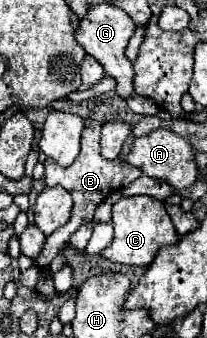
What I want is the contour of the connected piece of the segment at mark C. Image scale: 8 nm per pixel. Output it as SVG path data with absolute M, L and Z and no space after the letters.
M150 196L120 198L112 208L112 226L114 226L114 240L108 248L104 248L100 252L100 256L110 262L146 268L152 264L156 252L162 246L178 242L178 234L176 234L174 224L164 208L164 202L150 198Z

